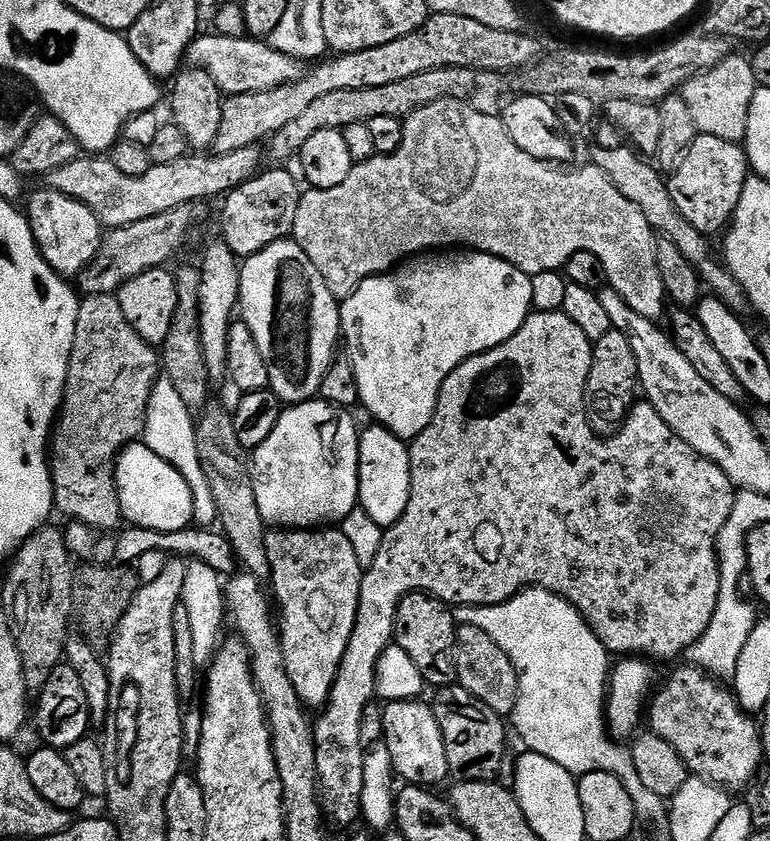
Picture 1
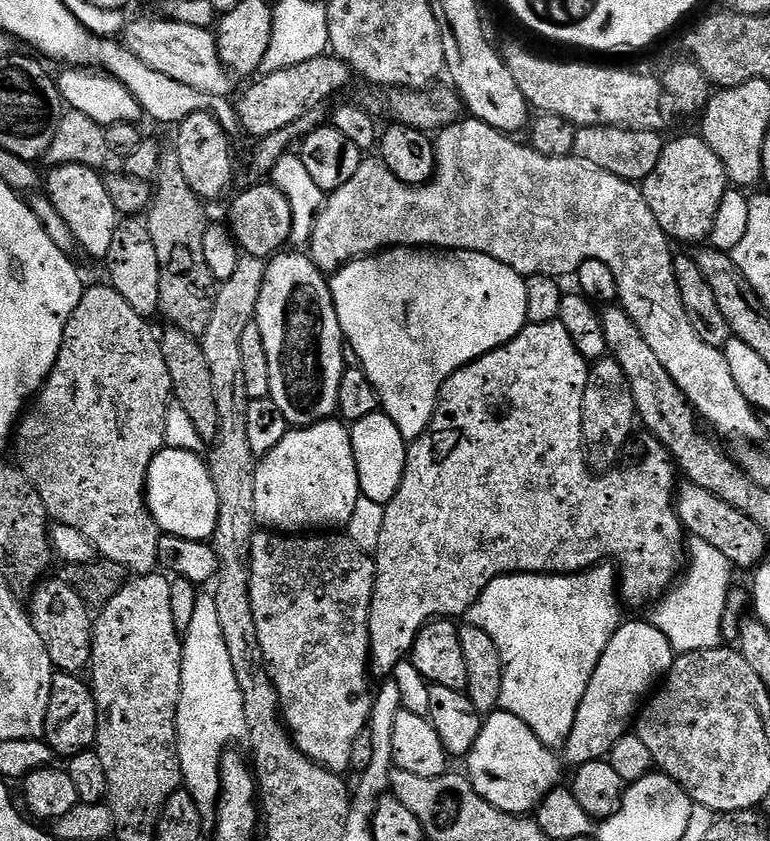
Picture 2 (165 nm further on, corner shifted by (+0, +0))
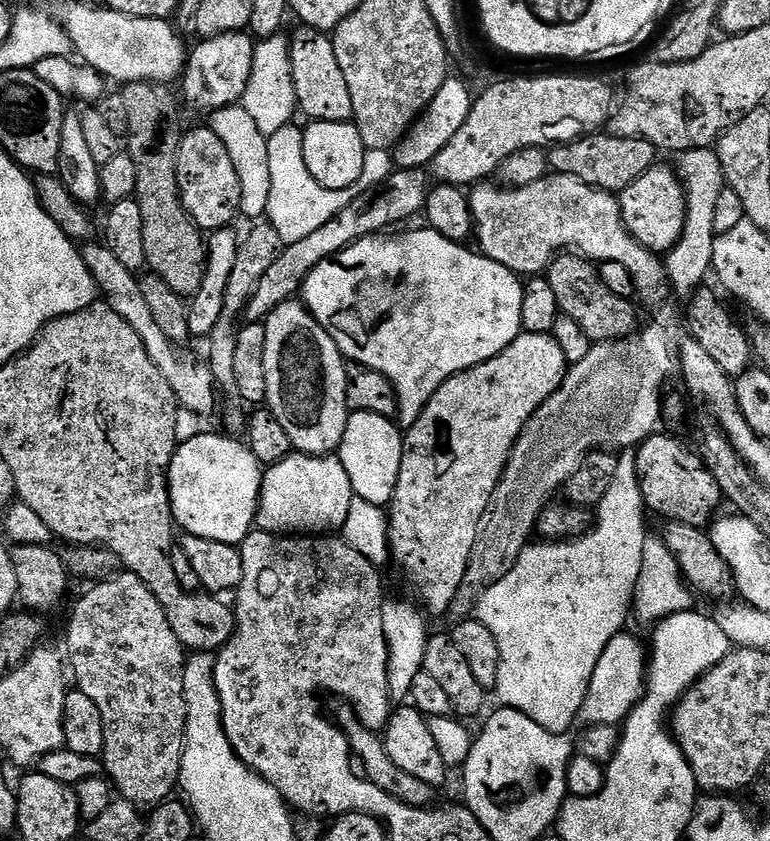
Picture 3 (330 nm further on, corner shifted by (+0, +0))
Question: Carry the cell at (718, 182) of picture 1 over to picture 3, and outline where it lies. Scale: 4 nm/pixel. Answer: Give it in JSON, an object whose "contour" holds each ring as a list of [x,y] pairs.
{"contour":[[[654,166],[638,178],[638,182],[630,182],[626,190],[619,193],[620,213],[624,219],[626,230],[643,248],[657,254],[667,254],[682,238],[682,230],[686,226],[686,210],[688,199],[684,193],[684,183],[671,167]]]}

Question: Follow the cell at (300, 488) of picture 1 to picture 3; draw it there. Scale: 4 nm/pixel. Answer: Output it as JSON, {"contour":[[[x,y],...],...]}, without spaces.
{"contour":[[[293,454],[263,473],[255,527],[275,536],[336,534],[343,529],[353,499],[350,477],[339,458]]]}

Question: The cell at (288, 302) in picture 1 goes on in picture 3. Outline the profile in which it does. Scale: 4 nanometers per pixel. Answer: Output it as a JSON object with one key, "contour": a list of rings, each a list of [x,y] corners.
{"contour":[[[299,299],[287,300],[263,321],[266,330],[266,407],[282,422],[297,453],[305,456],[330,456],[339,449],[346,434],[350,409],[346,402],[346,358],[338,350],[334,338],[314,319]]]}

